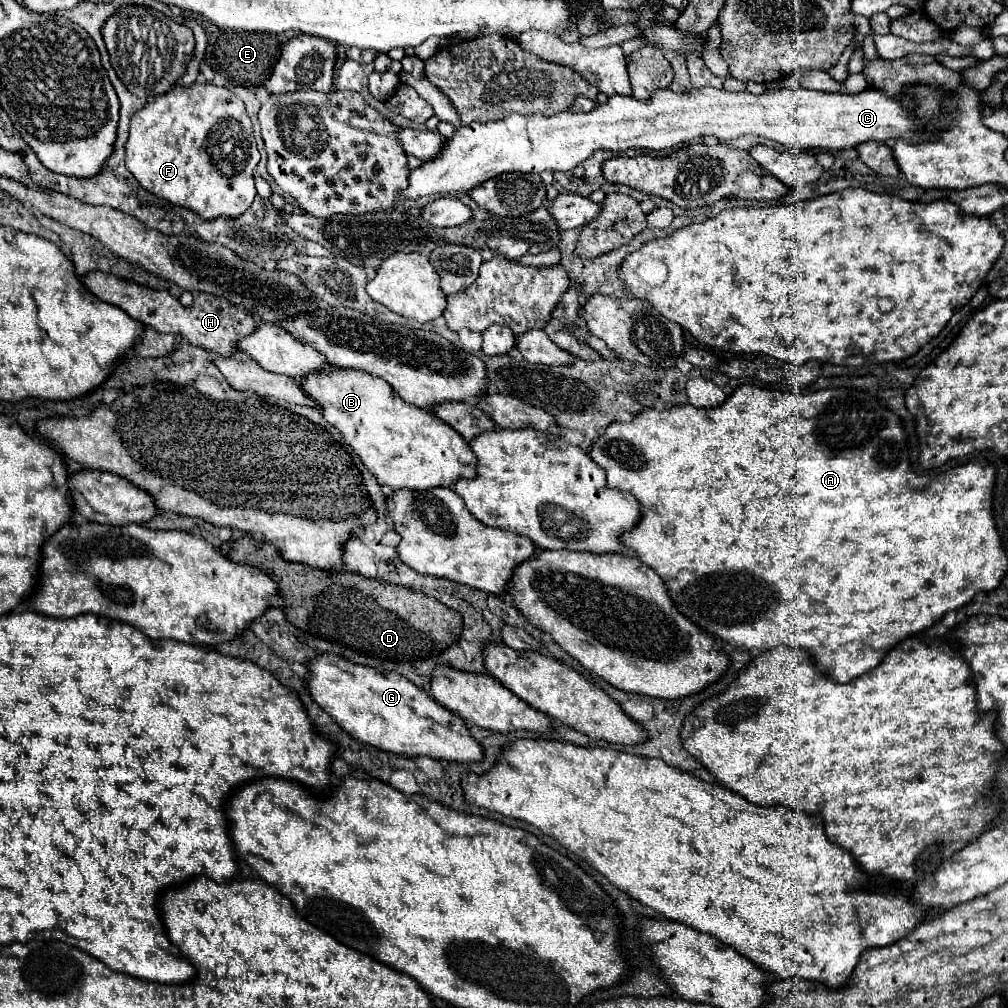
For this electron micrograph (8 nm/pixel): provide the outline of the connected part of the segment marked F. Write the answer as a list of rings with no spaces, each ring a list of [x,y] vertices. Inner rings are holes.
[[[194,83],[190,87],[174,85],[168,93],[146,103],[146,107],[136,111],[136,115],[130,119],[126,143],[128,171],[146,191],[170,201],[172,205],[192,209],[204,219],[214,219],[220,215],[238,217],[252,205],[256,197],[252,171],[258,161],[260,153],[256,149],[252,121],[244,103],[230,89],[214,83]]]

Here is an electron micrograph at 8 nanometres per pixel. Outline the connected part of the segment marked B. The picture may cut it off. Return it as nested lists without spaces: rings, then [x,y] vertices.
[[[332,369],[324,373],[314,373],[308,379],[300,379],[300,383],[302,389],[320,403],[324,419],[342,431],[348,445],[362,457],[364,465],[376,475],[380,485],[390,487],[392,491],[426,491],[434,487],[452,487],[452,483],[462,477],[476,477],[476,455],[472,455],[472,449],[468,447],[464,437],[460,437],[456,429],[452,429],[430,411],[404,403],[384,379],[356,369]]]

